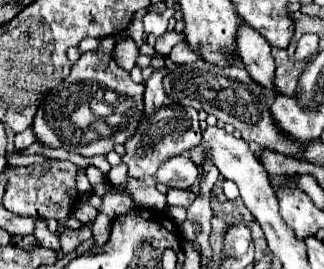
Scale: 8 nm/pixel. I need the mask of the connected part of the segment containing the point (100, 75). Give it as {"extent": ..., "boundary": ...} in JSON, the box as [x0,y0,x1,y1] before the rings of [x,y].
{"extent":[33,36,145,156],"boundary":[[[113,36],[101,38],[99,48],[81,54],[71,74],[45,94],[33,120],[37,142],[51,148],[65,148],[81,156],[97,156],[109,154],[115,144],[123,144],[135,134],[143,116],[145,86],[133,82],[129,72],[115,62],[113,48]]]}

